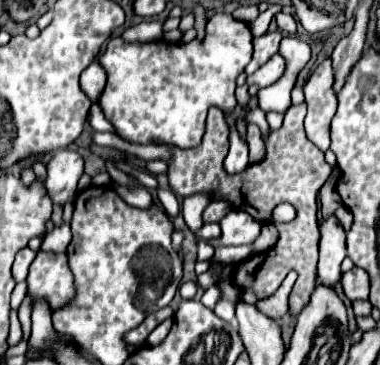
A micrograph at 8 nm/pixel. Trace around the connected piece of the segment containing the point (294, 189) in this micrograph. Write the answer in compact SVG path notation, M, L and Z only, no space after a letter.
M305 102L295 104L287 110L285 122L279 130L271 130L265 142L265 156L253 164L249 164L239 174L227 174L223 168L223 160L229 150L229 127L224 113L217 107L211 107L207 115L207 126L203 134L203 142L191 150L181 150L175 146L167 146L171 150L171 162L167 168L169 186L179 196L193 196L193 194L209 194L211 200L227 200L233 210L241 210L251 214L253 220L267 224L271 222L273 208L277 204L289 202L297 216L287 224L275 224L281 232L281 242L277 242L271 250L261 252L257 256L249 256L247 260L239 262L233 270L233 284L239 290L253 290L257 298L267 298L273 294L281 280L287 276L289 270L299 274L289 296L289 312L295 318L307 298L311 296L317 284L317 244L319 244L319 226L317 226L317 194L319 188L331 174L331 166L325 162L323 152L305 136L303 118L307 114Z

